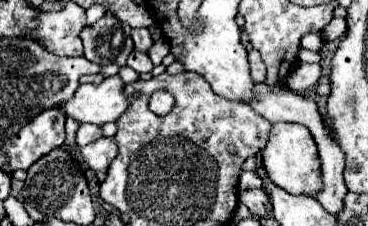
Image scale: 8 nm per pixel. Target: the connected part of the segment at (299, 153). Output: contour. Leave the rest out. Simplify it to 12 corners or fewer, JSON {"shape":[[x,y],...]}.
{"shape":[[275,124],[261,150],[273,184],[315,196],[321,162],[307,128]]}

